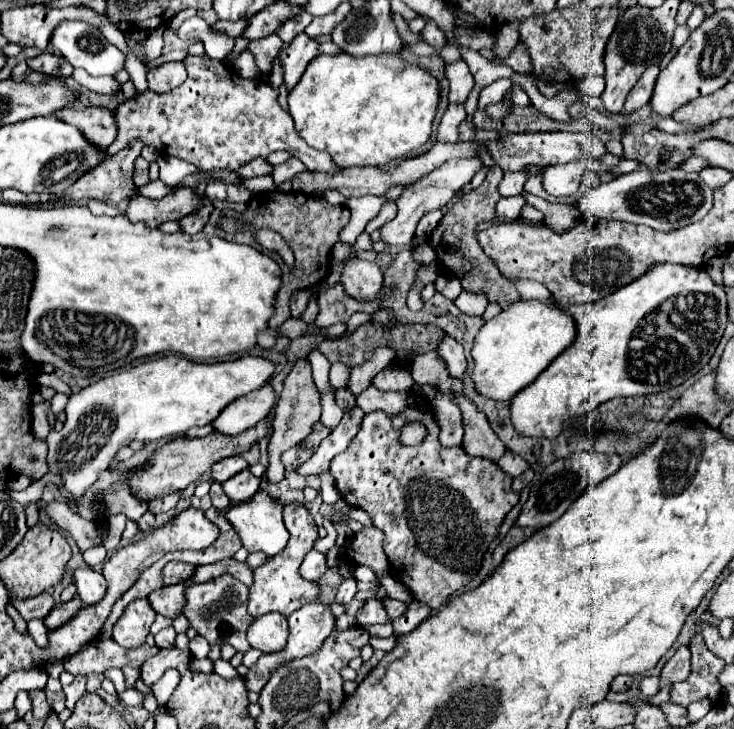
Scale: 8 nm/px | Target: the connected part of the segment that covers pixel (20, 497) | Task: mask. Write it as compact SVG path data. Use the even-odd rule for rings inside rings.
M46 474L40 480L33 481L26 489L22 491L10 490L10 496L13 500L25 506L31 502L38 501L41 497L43 487L48 482L54 482L59 488L62 496L70 496L64 492L64 486L62 486L62 476L60 474Z

